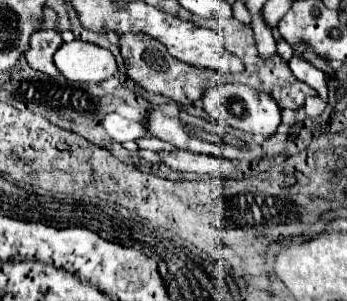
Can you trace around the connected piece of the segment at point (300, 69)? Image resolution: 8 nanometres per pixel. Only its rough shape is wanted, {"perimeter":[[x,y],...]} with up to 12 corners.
{"perimeter":[[293,57],[288,65],[297,79],[319,91],[327,103],[327,77],[311,63]]}

